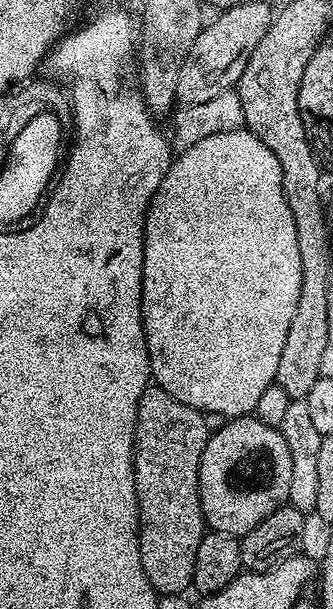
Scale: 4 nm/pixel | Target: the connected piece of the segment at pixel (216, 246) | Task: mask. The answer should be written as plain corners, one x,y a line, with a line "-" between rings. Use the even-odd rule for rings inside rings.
246,127
229,130
225,134
212,134
197,142
197,146
189,146
189,150
178,153
151,200
143,231
143,329
151,363
151,380
173,394
177,402
185,402
185,406
196,408
204,414
216,412
223,416
219,418
238,418
254,413
261,394
275,384
285,336
300,298
301,253
297,251
297,226
293,226
293,214
283,193
283,175
277,154
273,154
273,150
269,150
269,146
265,146
265,142
247,131

